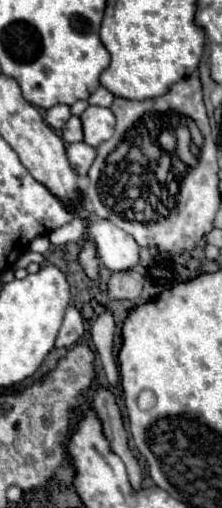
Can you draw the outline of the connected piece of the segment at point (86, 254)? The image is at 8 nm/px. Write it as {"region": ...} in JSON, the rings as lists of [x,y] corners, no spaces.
{"region":[[[82,243],[82,251],[80,251],[80,263],[86,271],[86,275],[90,279],[96,279],[98,277],[98,259],[96,259],[96,251],[94,251],[94,245],[92,243]]]}

